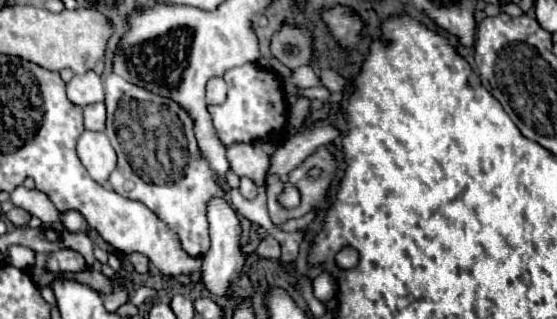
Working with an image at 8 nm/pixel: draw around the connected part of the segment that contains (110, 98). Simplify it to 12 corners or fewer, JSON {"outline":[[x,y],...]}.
{"outline":[[103,77],[115,193],[191,257],[223,197],[179,103]]}

